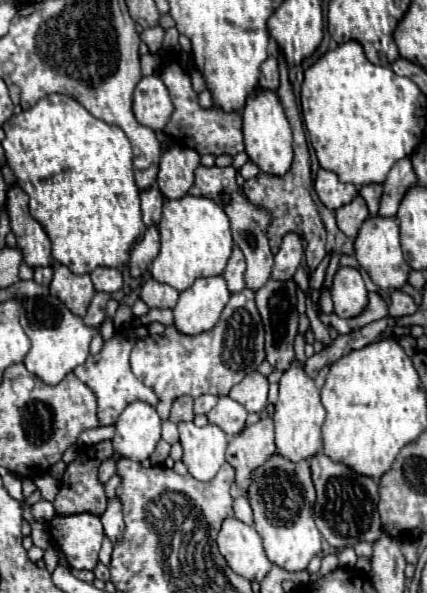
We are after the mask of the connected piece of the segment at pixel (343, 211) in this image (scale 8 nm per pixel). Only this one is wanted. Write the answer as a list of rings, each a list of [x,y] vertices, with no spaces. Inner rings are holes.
[[[356,196],[350,204],[336,210],[338,228],[352,240],[358,236],[358,230],[360,230],[360,226],[364,224],[364,220],[368,216],[370,216],[370,212],[368,212],[366,202],[362,200],[362,196]]]

